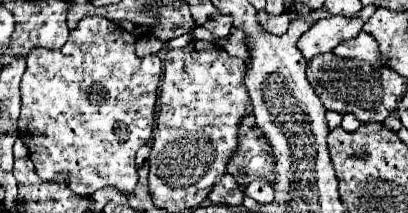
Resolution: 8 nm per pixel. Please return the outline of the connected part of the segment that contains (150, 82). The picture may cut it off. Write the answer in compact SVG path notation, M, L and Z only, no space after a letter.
M86 16L84 20L78 22L76 30L70 32L68 36L68 42L60 48L60 50L32 50L28 54L28 64L26 64L26 72L22 76L22 82L20 82L20 96L22 96L22 112L20 112L20 118L18 118L18 132L20 132L20 138L22 142L28 146L30 150L30 160L34 162L34 168L36 168L36 174L42 178L42 180L52 180L56 178L56 174L60 172L66 172L70 176L70 188L80 194L80 196L92 196L96 190L104 188L104 186L114 186L116 190L120 190L122 194L132 194L136 182L138 182L138 174L136 174L136 162L134 162L134 156L136 156L136 150L144 144L148 144L148 140L152 138L152 130L154 130L154 112L156 112L156 96L158 96L158 82L160 82L160 76L162 76L162 64L160 64L160 58L156 54L152 56L146 56L146 58L138 58L136 52L134 52L134 42L136 38L126 32L120 24L104 18L104 16Z

